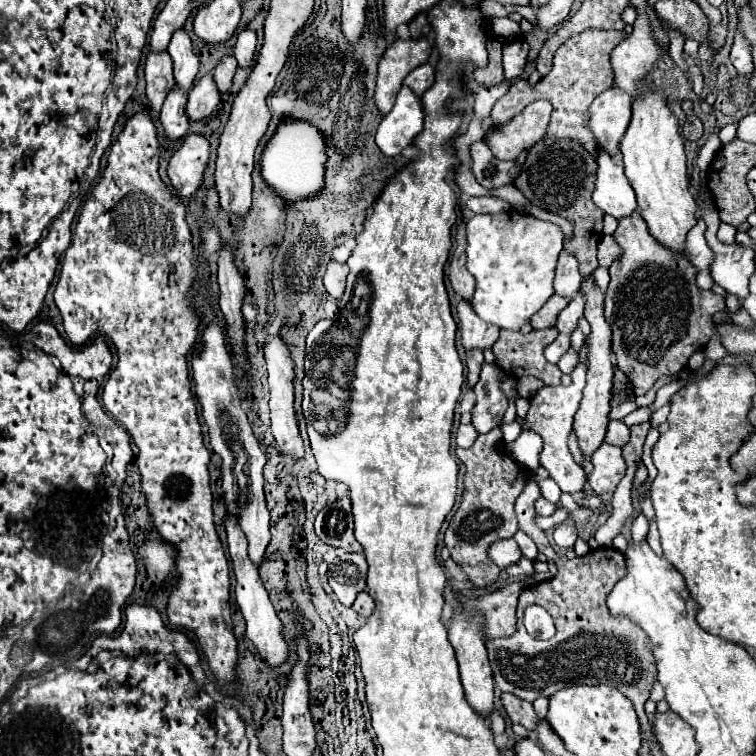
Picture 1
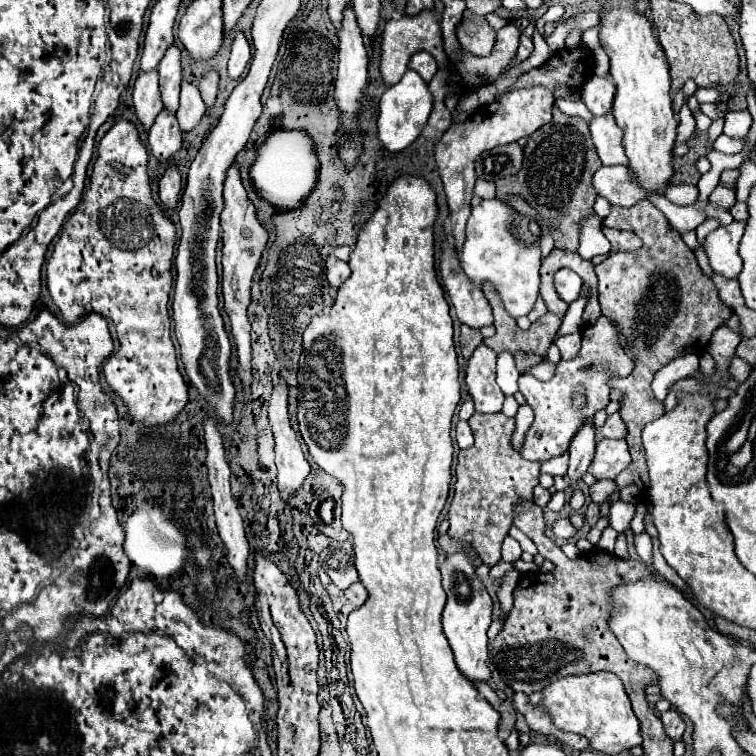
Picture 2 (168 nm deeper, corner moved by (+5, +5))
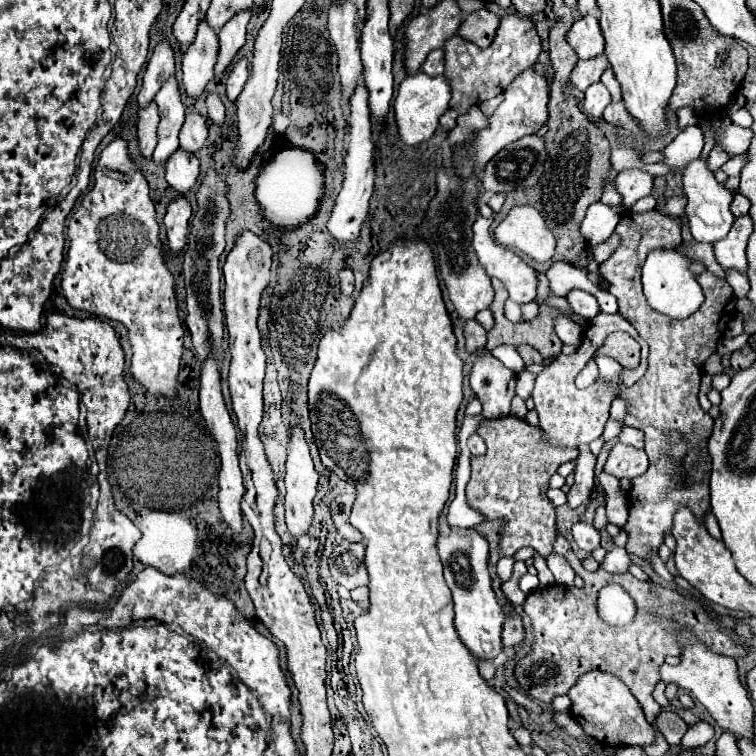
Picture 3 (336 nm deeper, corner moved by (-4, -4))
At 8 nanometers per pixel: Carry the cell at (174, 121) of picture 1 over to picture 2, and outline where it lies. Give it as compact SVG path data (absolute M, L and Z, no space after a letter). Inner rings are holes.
M162 111L156 117L156 123L148 131L148 145L152 149L152 155L168 165L174 161L176 153L182 147L182 131L176 127L176 115L168 115L168 111Z

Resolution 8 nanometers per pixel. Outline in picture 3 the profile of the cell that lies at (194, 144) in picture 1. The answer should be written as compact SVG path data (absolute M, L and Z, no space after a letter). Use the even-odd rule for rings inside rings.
M177 196L167 206L167 214L163 218L167 226L167 238L171 252L179 252L187 242L187 230L189 230L189 218L191 218L191 206L183 196Z

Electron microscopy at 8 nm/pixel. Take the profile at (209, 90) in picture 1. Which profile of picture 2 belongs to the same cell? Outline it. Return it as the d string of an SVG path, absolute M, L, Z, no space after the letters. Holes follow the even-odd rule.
M182 81L180 111L176 111L176 119L178 119L180 131L182 131L182 133L192 131L192 129L200 123L200 119L202 119L204 113L206 113L206 105L204 105L204 101L200 99L198 87L196 87L194 83Z

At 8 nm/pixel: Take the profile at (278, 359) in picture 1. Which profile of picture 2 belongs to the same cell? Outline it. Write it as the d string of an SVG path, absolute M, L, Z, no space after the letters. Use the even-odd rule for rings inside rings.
M278 379L270 397L268 419L276 439L276 467L278 467L278 491L282 501L294 495L304 479L310 475L310 463L306 461L294 429L288 421L288 387L284 379Z

